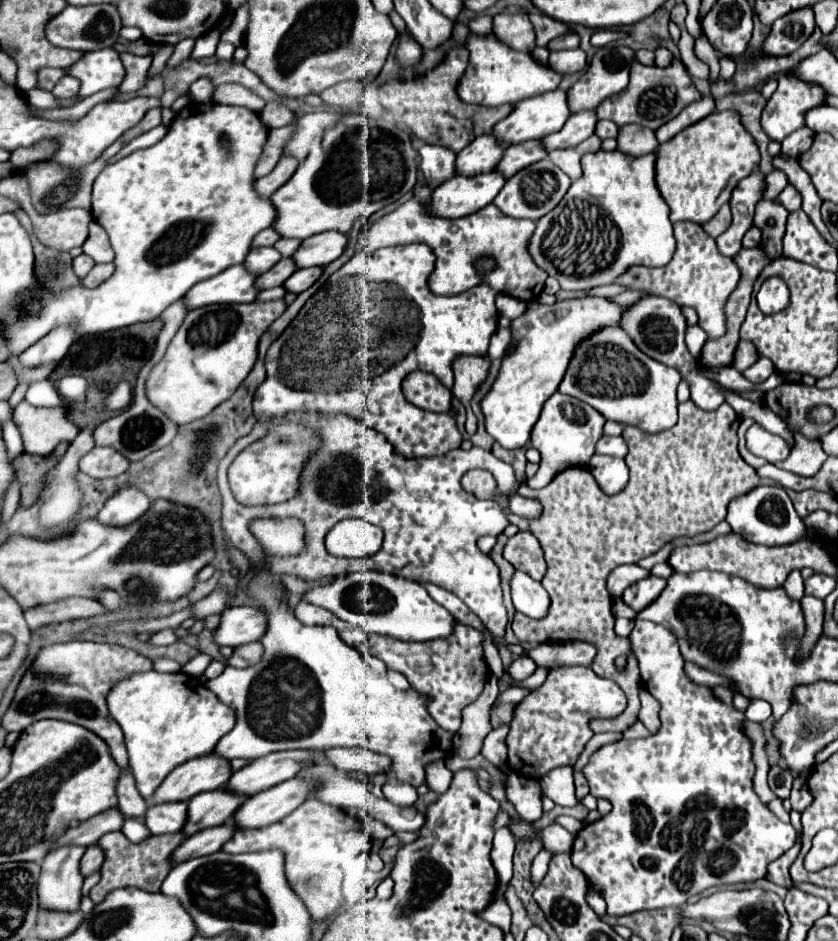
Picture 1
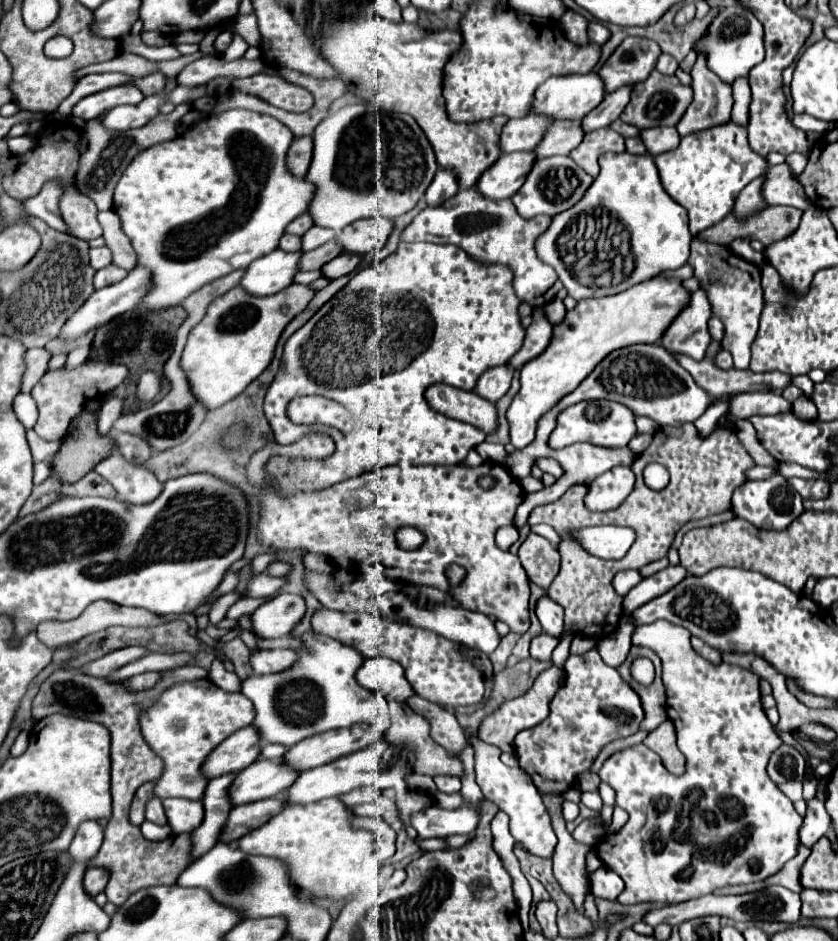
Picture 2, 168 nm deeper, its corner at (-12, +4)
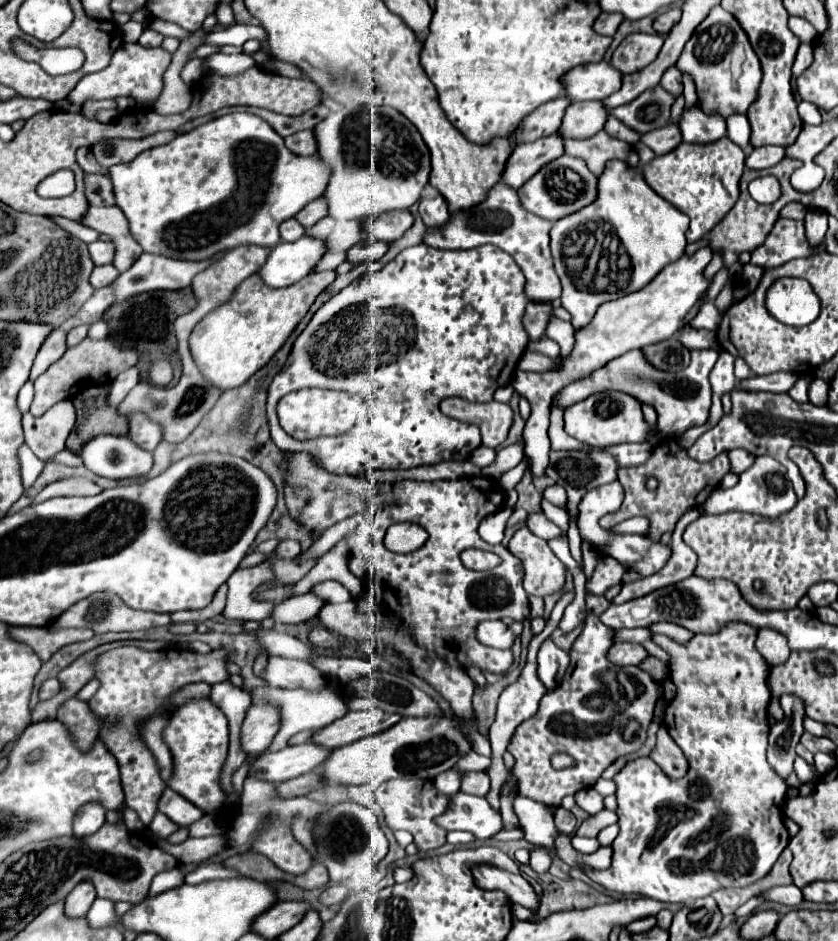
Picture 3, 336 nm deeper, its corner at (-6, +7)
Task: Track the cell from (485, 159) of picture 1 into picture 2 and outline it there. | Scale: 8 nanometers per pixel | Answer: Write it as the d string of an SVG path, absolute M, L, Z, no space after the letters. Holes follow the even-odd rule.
M533 113L523 119L509 119L501 133L503 153L533 151L539 139L543 139L543 133L547 133L551 123L551 117L539 117Z

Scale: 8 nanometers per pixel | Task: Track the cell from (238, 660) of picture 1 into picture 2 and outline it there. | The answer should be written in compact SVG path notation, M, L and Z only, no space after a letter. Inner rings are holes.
M269 649L269 651L255 651L251 655L251 665L255 675L267 675L289 669L291 665L295 665L295 659L297 653L291 649Z

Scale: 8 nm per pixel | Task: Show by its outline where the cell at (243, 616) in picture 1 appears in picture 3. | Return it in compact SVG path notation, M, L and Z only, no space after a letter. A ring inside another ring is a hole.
M307 592L307 594L301 594L301 596L291 596L283 602L279 602L271 616L277 626L287 626L287 624L301 624L301 622L307 622L309 618L317 616L319 614L319 608L323 606L323 600L317 598L315 594Z

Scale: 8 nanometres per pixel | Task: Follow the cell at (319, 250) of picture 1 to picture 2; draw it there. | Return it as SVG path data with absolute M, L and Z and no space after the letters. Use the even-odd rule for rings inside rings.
M387 217L359 219L339 233L339 241L349 253L369 253L385 247L395 223Z

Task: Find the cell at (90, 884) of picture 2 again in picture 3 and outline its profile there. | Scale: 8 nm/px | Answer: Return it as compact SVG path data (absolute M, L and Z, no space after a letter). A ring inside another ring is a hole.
M83 880L73 888L73 892L65 898L65 914L71 918L85 916L95 900L95 886L89 880Z

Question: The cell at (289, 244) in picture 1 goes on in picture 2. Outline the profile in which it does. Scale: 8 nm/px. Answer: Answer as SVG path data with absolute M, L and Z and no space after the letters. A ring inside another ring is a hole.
M315 225L315 227L311 227L311 229L303 235L303 247L307 247L307 249L303 249L303 251L313 251L313 249L321 247L323 243L327 243L329 239L333 239L333 237L335 237L335 231Z

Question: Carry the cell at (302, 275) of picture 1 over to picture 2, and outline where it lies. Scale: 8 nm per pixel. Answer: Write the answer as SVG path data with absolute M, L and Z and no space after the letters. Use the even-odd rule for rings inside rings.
M343 253L339 257L335 257L333 261L329 261L327 265L323 265L323 275L327 279L337 279L343 275L349 275L357 265L361 263L361 255L357 253Z

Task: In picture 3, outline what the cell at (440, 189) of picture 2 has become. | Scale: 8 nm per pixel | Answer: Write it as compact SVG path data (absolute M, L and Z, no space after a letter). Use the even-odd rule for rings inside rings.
M439 194L435 198L419 200L419 214L427 228L437 228L445 224L445 220L449 218L449 208L447 208L445 198Z

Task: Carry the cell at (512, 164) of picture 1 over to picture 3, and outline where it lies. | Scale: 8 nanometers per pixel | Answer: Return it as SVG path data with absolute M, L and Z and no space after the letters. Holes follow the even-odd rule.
M577 102L565 110L559 134L563 138L583 140L597 134L607 120L607 110L601 102Z

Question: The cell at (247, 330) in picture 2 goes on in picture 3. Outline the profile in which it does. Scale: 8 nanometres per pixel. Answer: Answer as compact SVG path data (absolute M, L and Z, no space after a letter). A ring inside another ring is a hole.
M335 270L309 274L297 284L281 290L265 286L257 274L243 280L233 296L209 312L189 336L193 362L203 378L219 390L229 390L245 384L285 344L293 328L307 314L309 306L335 280L335 276Z

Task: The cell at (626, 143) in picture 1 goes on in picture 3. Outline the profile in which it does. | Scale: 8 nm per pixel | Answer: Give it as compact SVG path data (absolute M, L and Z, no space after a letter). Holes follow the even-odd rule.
M667 124L663 128L651 130L649 134L643 134L641 142L645 146L649 146L655 154L665 154L665 152L673 150L681 142L681 132L679 132L679 128L675 124Z

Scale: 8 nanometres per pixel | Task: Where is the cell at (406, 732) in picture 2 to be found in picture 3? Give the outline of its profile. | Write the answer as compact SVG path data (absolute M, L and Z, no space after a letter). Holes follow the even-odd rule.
M461 770L461 792L485 796L489 792L489 776L485 772L467 772Z

